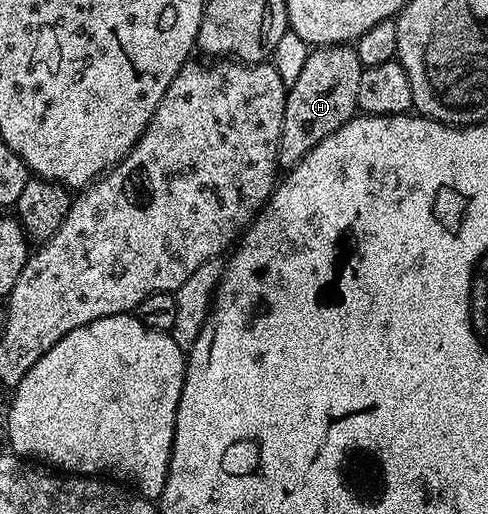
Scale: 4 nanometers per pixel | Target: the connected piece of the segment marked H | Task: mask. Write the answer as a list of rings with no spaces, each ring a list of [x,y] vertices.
[[[330,45],[310,50],[299,78],[288,84],[285,92],[285,112],[281,143],[277,146],[277,161],[282,168],[291,169],[323,137],[331,137],[348,119],[358,114],[357,94],[363,70],[356,50],[349,45]]]

